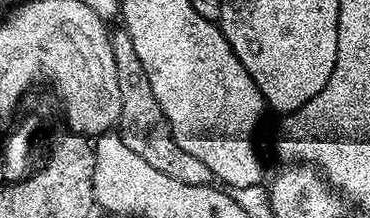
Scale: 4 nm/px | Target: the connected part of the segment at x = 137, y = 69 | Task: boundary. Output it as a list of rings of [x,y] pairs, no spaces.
[[[116,29],[110,36],[121,91],[121,113],[117,124],[119,138],[125,143],[125,147],[129,147],[129,151],[141,155],[141,159],[145,159],[149,167],[157,167],[161,175],[169,175],[177,179],[177,183],[210,186],[213,178],[209,167],[205,167],[199,159],[193,159],[193,155],[177,147],[169,123],[161,111],[161,103],[157,103],[157,95],[153,95],[153,87],[149,87],[145,67],[141,67],[141,58],[137,51],[133,51],[133,39],[129,39],[126,29]]]

